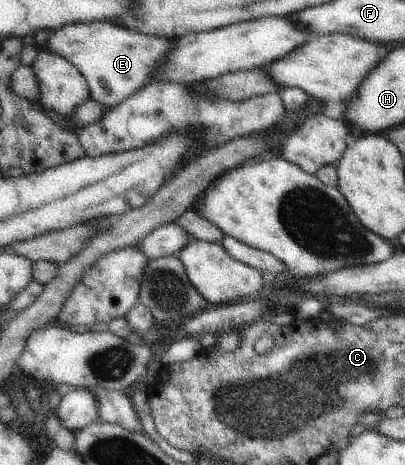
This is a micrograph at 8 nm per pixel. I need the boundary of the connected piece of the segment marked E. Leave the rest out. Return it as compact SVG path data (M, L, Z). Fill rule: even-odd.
M108 21L70 23L40 37L38 50L51 51L67 59L86 78L90 95L102 107L116 107L140 88L154 82L158 65L170 53L172 43L164 37L150 37Z

